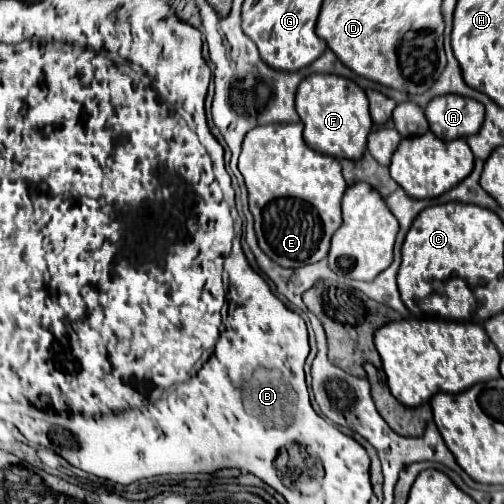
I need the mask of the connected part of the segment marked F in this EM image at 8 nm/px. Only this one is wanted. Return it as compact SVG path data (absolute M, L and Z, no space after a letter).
M310 75L304 79L296 93L296 111L304 125L304 141L310 149L336 159L362 159L366 139L372 129L366 93L350 79L338 75Z

